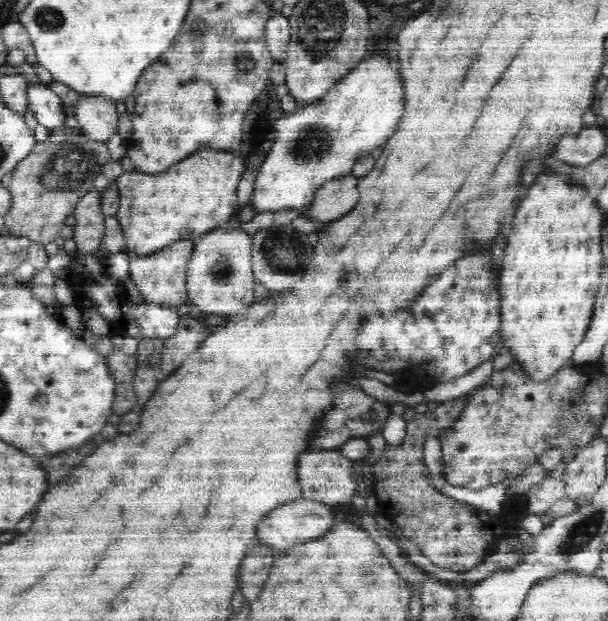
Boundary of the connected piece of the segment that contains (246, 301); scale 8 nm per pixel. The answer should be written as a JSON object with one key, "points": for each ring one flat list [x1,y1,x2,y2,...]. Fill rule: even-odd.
{"points":[[213,230,205,234,191,252,186,268,187,302,209,317,233,314,253,302,256,279,252,271,252,237,249,233]]}

